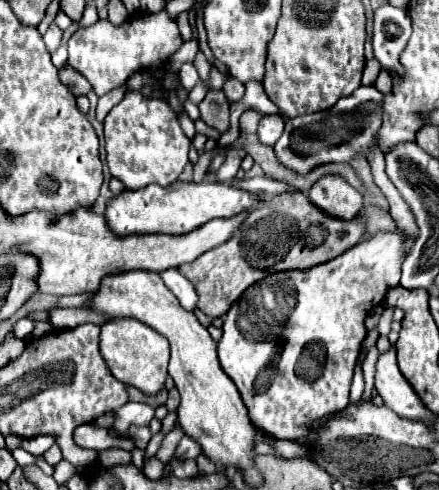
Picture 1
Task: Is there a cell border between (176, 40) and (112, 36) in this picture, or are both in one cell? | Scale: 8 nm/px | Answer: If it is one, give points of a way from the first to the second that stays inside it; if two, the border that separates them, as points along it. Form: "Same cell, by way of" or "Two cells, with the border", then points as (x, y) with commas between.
Same cell, by way of (114, 40)

